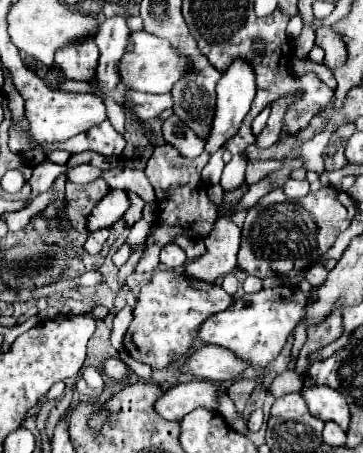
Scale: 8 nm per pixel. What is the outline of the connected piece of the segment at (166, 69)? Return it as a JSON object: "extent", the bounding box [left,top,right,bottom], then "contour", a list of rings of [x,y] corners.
{"extent":[118,30,190,94],"contour":[[[144,30],[132,32],[130,38],[132,38],[132,46],[124,52],[118,64],[118,74],[126,88],[148,94],[168,94],[170,86],[174,86],[174,82],[182,78],[186,70],[190,70],[190,62],[186,62],[186,58],[182,58],[176,50],[172,50],[172,46],[166,40],[154,38]]]}

